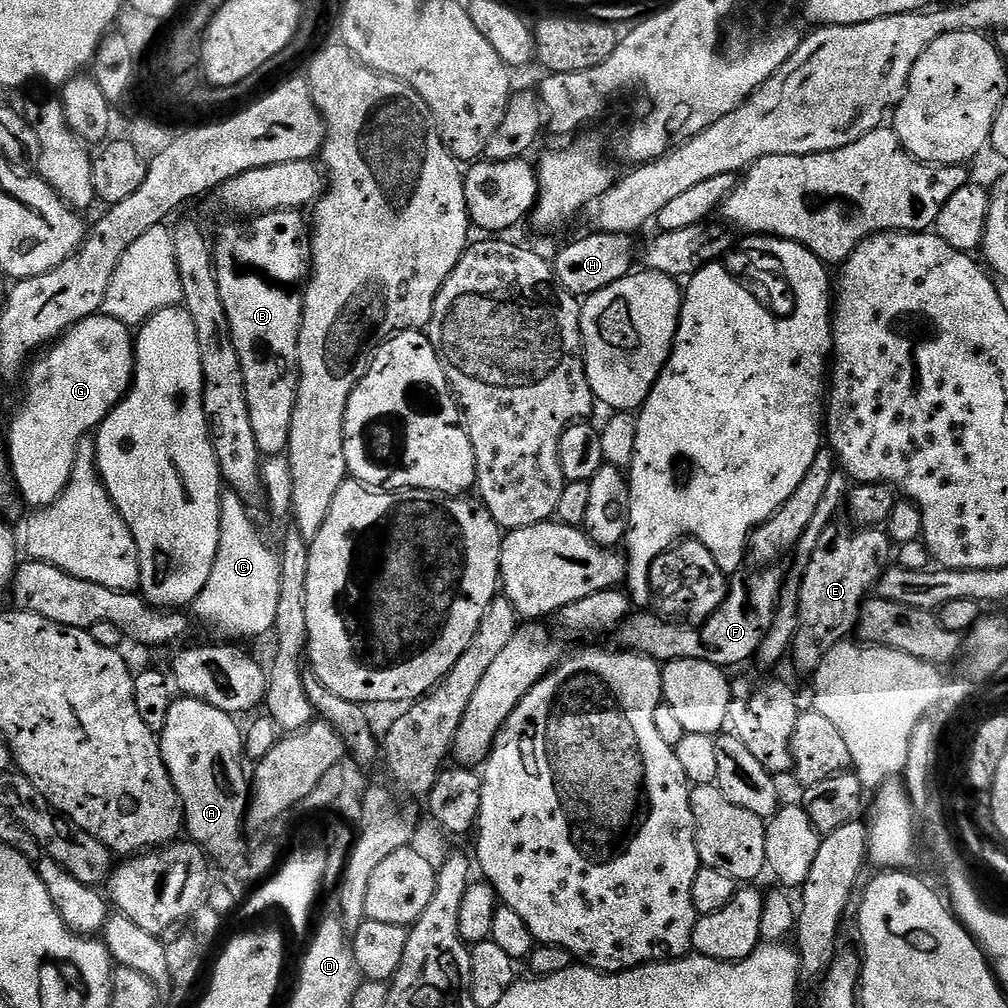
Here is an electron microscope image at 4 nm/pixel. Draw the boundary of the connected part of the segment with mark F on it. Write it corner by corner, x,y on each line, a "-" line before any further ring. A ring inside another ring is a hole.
772,566
763,570
752,570
756,572
741,571
733,575
728,582
728,593
718,611
705,620
699,626
685,626
680,622
669,622
667,619
659,620
656,616
636,616
629,615
628,619
620,625
618,637
625,649
629,652
639,652
642,656
649,656
657,662
667,662
669,660
701,660
711,664
729,666
728,664
740,664
743,660
748,660
757,655
760,644
764,641
764,636
768,633
768,627
772,625
772,620
776,617
776,607
780,604
780,585
782,583
781,573
776,573
777,569

